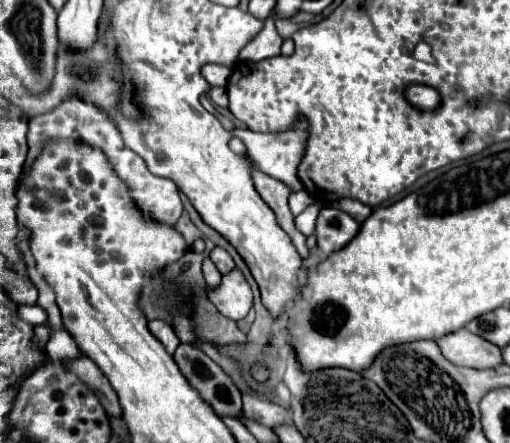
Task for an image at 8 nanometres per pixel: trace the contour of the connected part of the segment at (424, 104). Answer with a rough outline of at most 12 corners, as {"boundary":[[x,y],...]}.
{"boundary":[[409,86],[405,98],[419,110],[435,110],[439,92]]}

